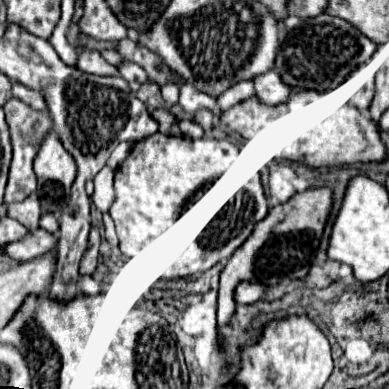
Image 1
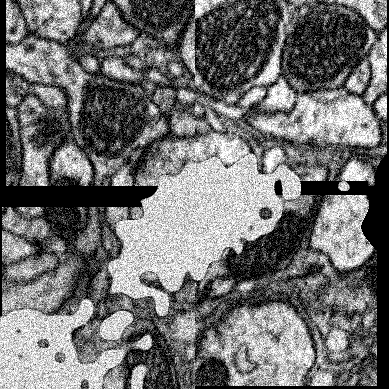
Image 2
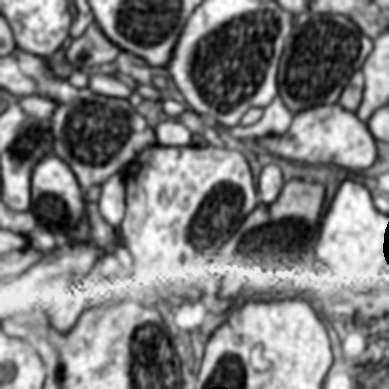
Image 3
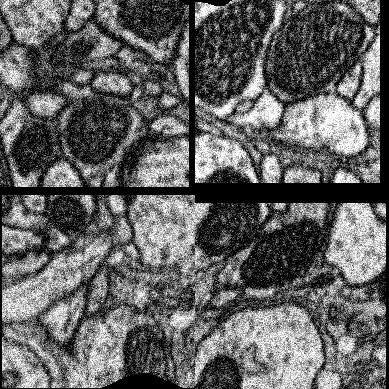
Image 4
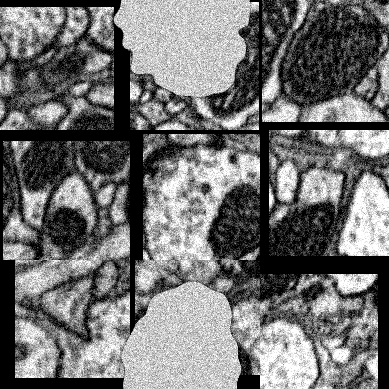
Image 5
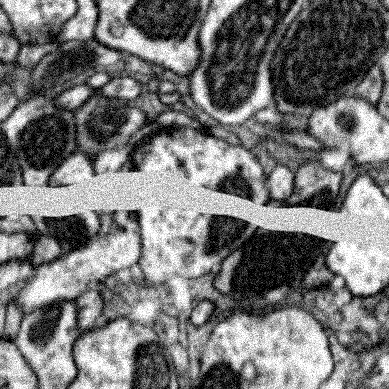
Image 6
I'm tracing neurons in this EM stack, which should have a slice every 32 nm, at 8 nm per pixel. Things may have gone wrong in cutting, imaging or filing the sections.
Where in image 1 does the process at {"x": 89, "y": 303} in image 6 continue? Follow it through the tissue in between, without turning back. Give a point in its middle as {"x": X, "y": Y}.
{"x": 89, "y": 263}

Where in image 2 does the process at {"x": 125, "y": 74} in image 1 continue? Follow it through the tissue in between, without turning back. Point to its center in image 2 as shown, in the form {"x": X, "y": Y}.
{"x": 153, "y": 75}

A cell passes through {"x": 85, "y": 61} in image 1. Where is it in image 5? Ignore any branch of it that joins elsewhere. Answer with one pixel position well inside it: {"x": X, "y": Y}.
{"x": 107, "y": 95}

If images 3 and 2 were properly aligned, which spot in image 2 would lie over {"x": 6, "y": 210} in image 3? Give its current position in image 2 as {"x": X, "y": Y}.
{"x": 21, "y": 218}

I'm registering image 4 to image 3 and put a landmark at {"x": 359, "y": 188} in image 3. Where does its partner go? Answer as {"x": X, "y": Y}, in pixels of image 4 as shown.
{"x": 349, "y": 173}

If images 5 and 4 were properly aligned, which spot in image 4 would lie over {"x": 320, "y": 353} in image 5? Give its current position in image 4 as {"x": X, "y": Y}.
{"x": 327, "y": 338}

